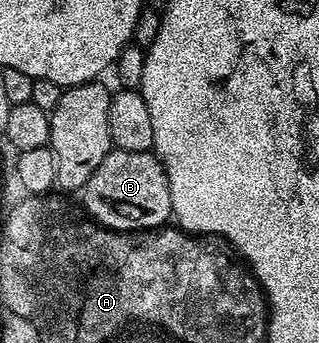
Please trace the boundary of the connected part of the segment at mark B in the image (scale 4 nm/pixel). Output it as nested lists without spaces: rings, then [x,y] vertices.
[[[111,149],[110,154],[104,156],[104,160],[100,160],[100,168],[92,172],[88,184],[82,187],[80,197],[85,213],[89,214],[99,226],[105,226],[111,232],[117,230],[150,232],[155,228],[165,227],[172,218],[172,196],[166,179],[166,169],[153,152],[145,154]]]

